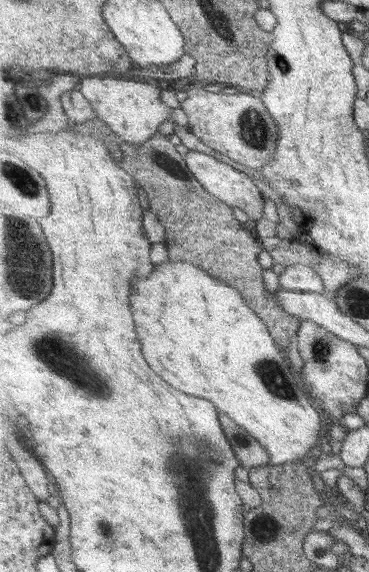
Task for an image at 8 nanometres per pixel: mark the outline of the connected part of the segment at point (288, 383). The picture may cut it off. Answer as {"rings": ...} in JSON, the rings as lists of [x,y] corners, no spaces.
{"rings":[[[187,261],[155,265],[147,279],[133,279],[131,286],[131,307],[135,307],[143,353],[167,383],[179,387],[183,393],[211,399],[221,413],[227,413],[269,451],[273,465],[309,462],[313,455],[318,455],[323,417],[309,401],[311,395],[304,387],[301,375],[294,372],[291,361],[276,343],[270,328],[246,302],[239,289]]]}

